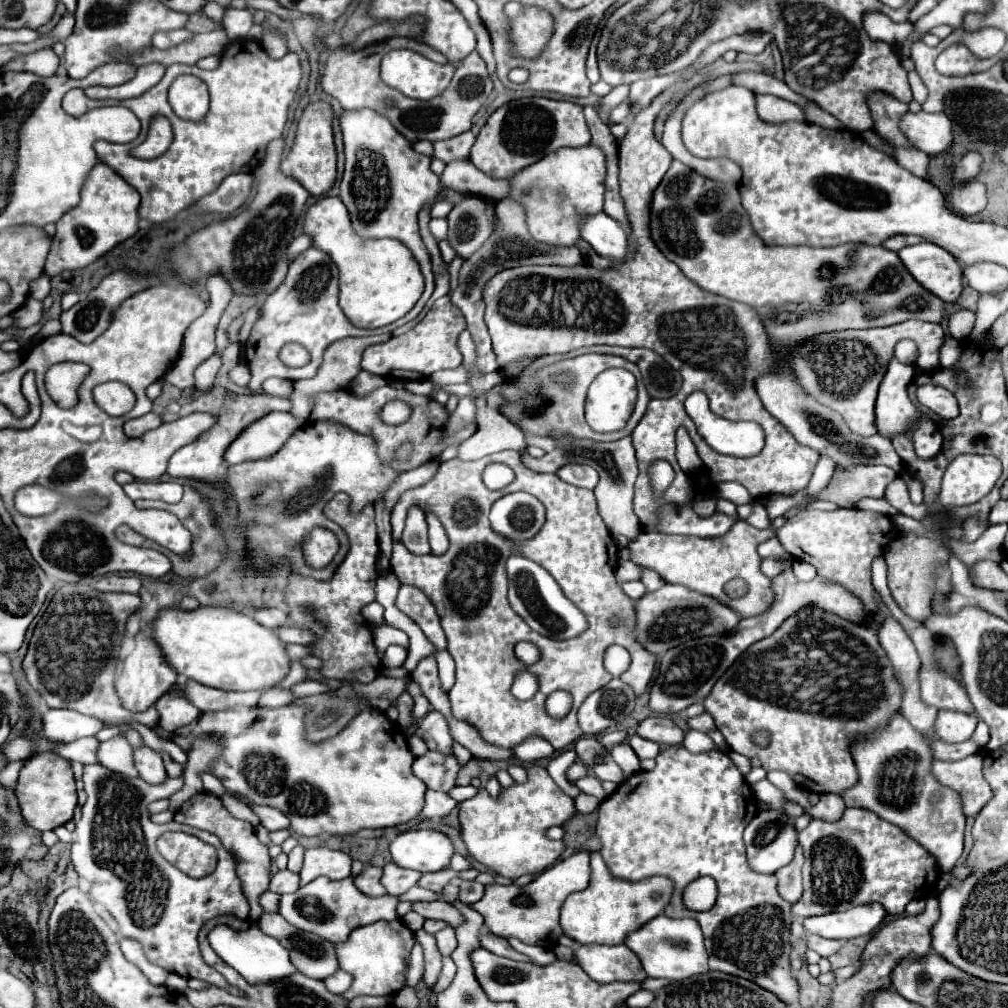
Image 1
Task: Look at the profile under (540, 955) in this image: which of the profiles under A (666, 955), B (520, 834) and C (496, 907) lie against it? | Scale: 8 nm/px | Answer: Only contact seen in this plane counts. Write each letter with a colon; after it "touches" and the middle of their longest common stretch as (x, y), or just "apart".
A: apart
B: apart
C: touches (529, 944)

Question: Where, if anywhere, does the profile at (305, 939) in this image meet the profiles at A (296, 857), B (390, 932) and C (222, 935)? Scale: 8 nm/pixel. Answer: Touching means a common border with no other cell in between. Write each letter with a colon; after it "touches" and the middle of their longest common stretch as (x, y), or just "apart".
A: apart
B: touches (336, 957)
C: touches (279, 943)

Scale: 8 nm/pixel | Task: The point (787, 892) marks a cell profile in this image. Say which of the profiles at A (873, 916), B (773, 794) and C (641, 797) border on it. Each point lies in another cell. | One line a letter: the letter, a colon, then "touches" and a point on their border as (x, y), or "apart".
A: apart
B: apart
C: touches (778, 891)

